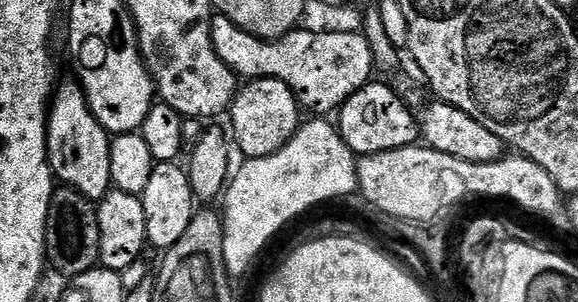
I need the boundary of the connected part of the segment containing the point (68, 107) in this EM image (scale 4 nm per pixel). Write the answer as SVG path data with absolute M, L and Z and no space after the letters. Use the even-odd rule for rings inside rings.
M77 80L57 83L50 112L46 120L46 151L50 170L63 186L78 190L91 202L97 204L110 193L110 143L111 135L90 111L82 83Z

